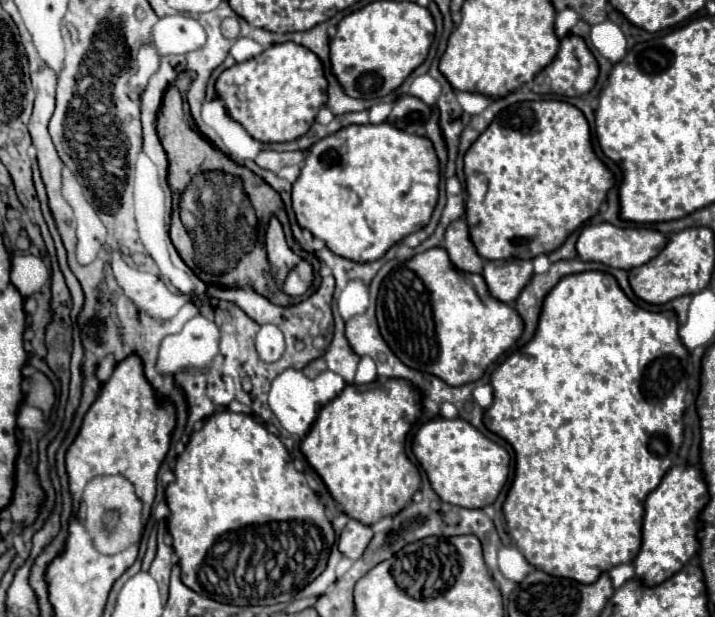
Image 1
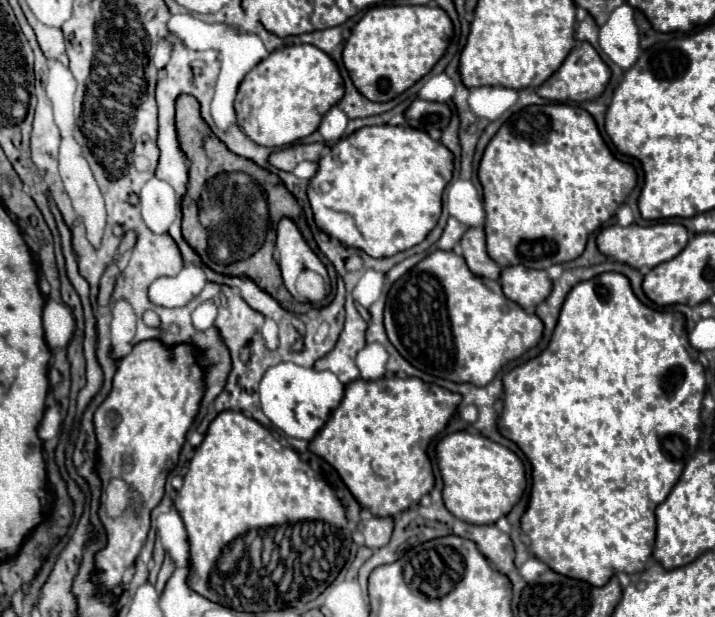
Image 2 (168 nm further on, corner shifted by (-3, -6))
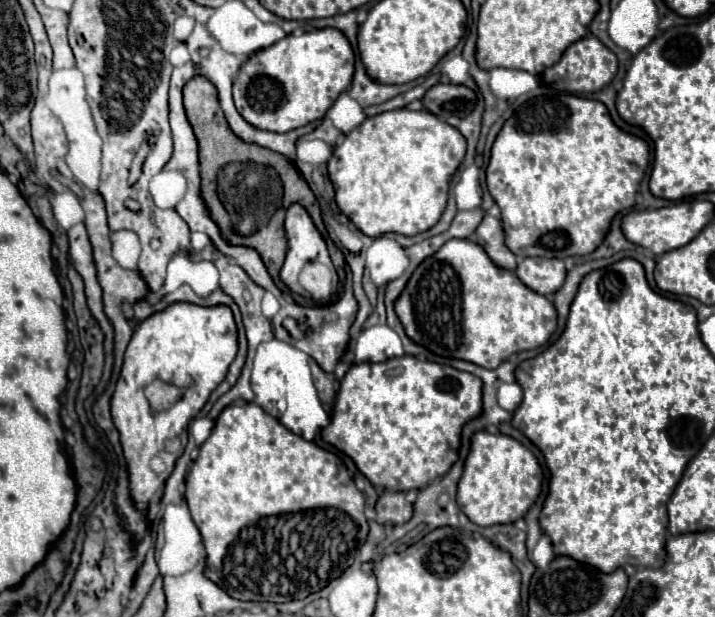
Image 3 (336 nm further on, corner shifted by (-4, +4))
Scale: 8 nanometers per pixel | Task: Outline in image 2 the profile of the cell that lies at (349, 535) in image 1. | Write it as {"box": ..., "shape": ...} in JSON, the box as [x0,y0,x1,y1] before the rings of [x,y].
{"box":[358,516,394,548],"shape":[[[370,516],[368,520],[364,520],[358,530],[364,536],[364,544],[368,548],[382,548],[390,542],[392,530],[394,530],[394,518],[378,518],[378,516]]]}

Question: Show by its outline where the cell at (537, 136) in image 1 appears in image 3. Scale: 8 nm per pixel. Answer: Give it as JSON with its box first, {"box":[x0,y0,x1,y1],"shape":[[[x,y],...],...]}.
{"box":[487,94,649,258],"shape":[[[547,94],[547,96],[537,96],[537,98],[531,98],[531,100],[523,102],[511,114],[511,118],[505,120],[501,132],[497,134],[497,138],[493,142],[493,148],[491,148],[491,160],[489,160],[489,166],[487,166],[487,188],[489,188],[495,204],[501,210],[501,226],[503,226],[503,232],[505,232],[505,246],[519,258],[525,258],[525,256],[567,258],[567,256],[583,256],[583,254],[593,252],[601,244],[613,216],[617,212],[621,212],[623,208],[631,208],[635,204],[635,194],[637,194],[639,182],[641,182],[641,178],[647,170],[647,164],[649,164],[647,142],[619,130],[613,124],[605,104],[601,104],[597,100],[589,100],[589,98],[579,98],[579,96],[573,96],[573,94]]]}

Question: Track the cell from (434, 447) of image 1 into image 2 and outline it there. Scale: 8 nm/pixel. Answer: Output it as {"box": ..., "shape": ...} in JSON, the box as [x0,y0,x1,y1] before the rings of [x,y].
{"box":[436,430,528,524],"shape":[[[464,430],[448,434],[436,452],[444,480],[444,504],[458,520],[468,520],[468,524],[494,524],[520,502],[528,484],[526,468],[506,446]]]}

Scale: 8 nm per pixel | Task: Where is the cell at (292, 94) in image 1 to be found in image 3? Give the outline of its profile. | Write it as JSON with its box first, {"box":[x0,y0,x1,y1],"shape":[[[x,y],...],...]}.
{"box":[233,28,355,132],"shape":[[[335,28],[303,34],[287,34],[273,46],[253,54],[233,82],[233,98],[239,114],[255,128],[267,132],[289,132],[313,120],[321,120],[335,98],[347,90],[355,54],[347,38]]]}

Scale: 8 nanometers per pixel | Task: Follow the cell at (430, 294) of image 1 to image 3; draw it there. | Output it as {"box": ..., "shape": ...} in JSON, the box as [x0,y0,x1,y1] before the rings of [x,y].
{"box":[395,238,557,370],"shape":[[[459,238],[445,242],[433,256],[425,258],[417,266],[395,300],[395,312],[411,342],[427,348],[435,356],[467,360],[487,370],[495,370],[515,352],[539,348],[549,340],[557,326],[557,312],[545,296],[529,290],[513,272],[495,266],[477,242]]]}

